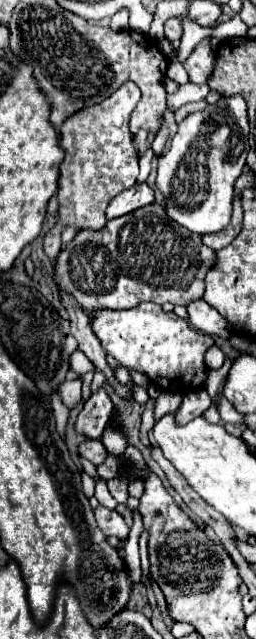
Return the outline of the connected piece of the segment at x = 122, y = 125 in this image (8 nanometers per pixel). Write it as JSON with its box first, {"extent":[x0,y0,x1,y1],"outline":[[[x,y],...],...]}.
{"extent":[43,83,139,259],"outline":[[[125,83],[121,85],[113,95],[109,95],[103,103],[97,103],[93,107],[77,111],[73,117],[69,117],[61,127],[59,127],[59,137],[61,137],[61,149],[65,151],[65,159],[61,161],[59,167],[59,189],[57,189],[57,199],[59,199],[59,223],[45,235],[43,241],[43,251],[49,259],[55,259],[57,253],[61,251],[61,229],[65,225],[75,225],[77,229],[103,229],[105,225],[105,209],[109,201],[135,185],[137,175],[139,175],[139,161],[137,161],[137,151],[133,147],[133,135],[129,133],[129,117],[139,101],[139,87],[135,83]]]}

